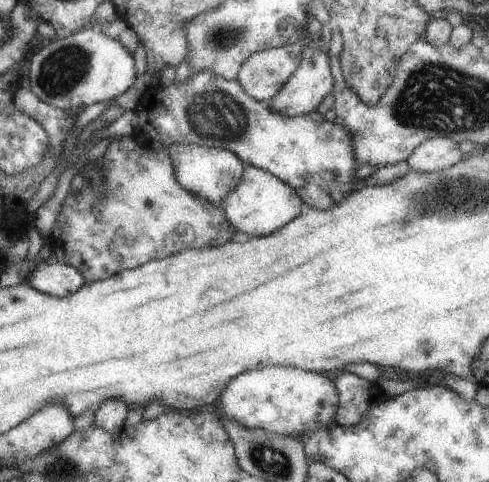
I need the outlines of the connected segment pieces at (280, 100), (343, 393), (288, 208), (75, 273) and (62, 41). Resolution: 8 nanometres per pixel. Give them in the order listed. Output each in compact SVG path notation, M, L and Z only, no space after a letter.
M305 34L298 42L301 46L300 64L279 93L268 101L273 111L289 117L308 114L316 111L318 105L333 92L334 80L327 55L328 49L323 47L323 42L321 36L312 38L308 34Z
M344 372L335 383L339 403L334 422L344 426L356 426L372 405L386 399L377 384L368 382L354 373Z
M247 165L238 186L223 199L220 208L237 232L245 232L252 237L261 237L294 220L306 206L299 192L288 183L268 171Z
M45 262L36 264L26 276L26 280L33 289L55 297L72 294L85 283L83 274L73 266Z
M94 24L67 37L52 39L29 57L30 91L43 103L76 114L91 104L110 102L121 96L132 87L138 76L133 55L118 40L107 36Z

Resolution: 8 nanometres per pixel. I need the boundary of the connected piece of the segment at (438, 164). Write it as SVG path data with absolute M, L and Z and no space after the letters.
M432 137L417 146L405 161L410 165L411 170L439 171L465 157L466 154L460 151L458 145L448 137Z

